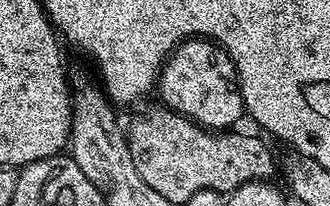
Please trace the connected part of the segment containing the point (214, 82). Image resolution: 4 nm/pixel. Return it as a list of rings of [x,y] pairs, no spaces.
[[[193,38],[185,40],[183,44],[173,48],[158,77],[158,93],[162,99],[163,107],[170,108],[179,116],[187,116],[193,124],[209,130],[228,130],[231,124],[236,124],[240,116],[245,115],[244,99],[236,79],[236,67],[228,53],[214,40],[207,38]]]

